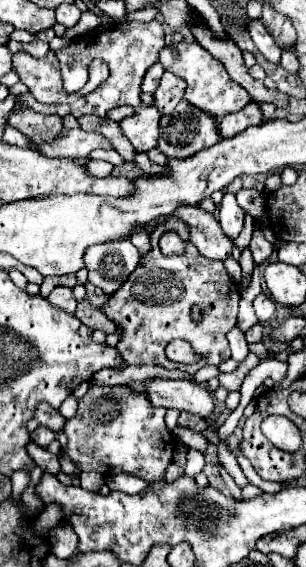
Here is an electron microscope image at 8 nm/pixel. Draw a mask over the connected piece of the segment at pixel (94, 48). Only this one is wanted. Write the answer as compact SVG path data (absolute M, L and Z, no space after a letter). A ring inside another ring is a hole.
M158 20L152 22L130 22L130 24L118 24L110 32L90 32L84 36L74 38L74 42L62 50L58 50L58 60L63 78L63 86L68 93L79 91L88 81L88 66L96 58L100 58L110 66L110 78L102 82L94 92L70 102L70 104L40 104L30 94L20 94L16 100L16 108L28 106L34 112L40 114L58 114L66 116L72 114L74 118L86 116L86 114L96 114L96 116L106 116L112 108L118 106L140 106L140 84L144 80L144 72L158 60L160 50L164 48L164 28Z

